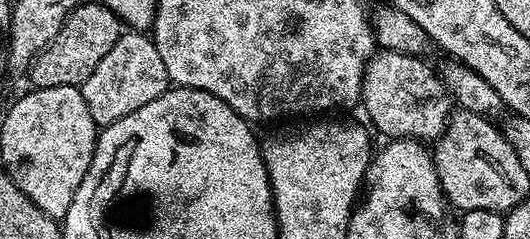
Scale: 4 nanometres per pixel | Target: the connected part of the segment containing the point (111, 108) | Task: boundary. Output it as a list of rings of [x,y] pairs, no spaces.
[[[140,30],[121,31],[118,42],[114,42],[106,58],[98,62],[94,74],[79,85],[86,98],[86,106],[90,106],[90,118],[94,118],[97,126],[113,124],[126,118],[126,114],[134,114],[134,110],[142,110],[146,102],[154,102],[154,98],[168,91],[169,87],[166,66],[158,54],[158,46],[151,35]]]

